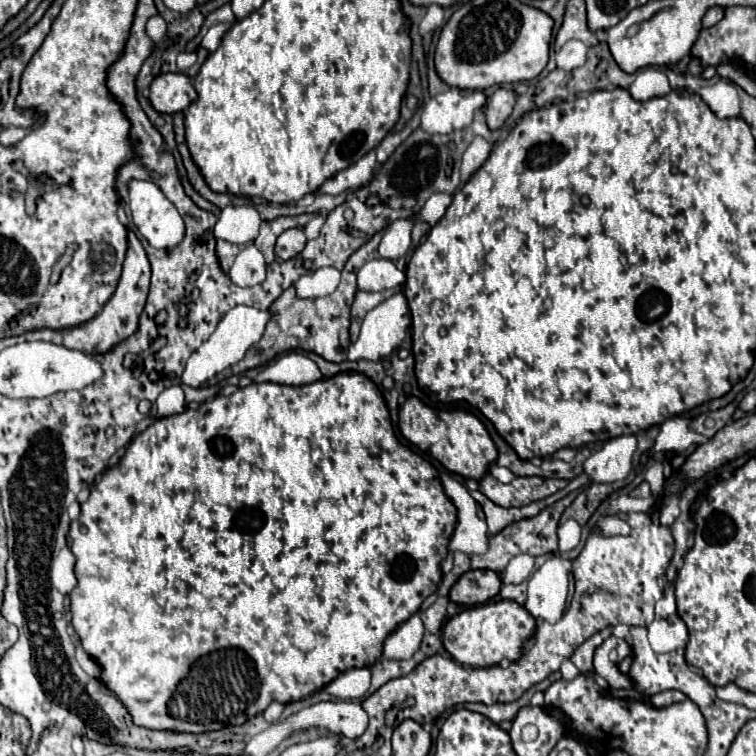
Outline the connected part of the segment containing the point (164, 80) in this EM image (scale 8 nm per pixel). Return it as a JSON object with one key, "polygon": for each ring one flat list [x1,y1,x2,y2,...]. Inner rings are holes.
{"polygon":[[185,73,157,75,149,87,149,103,159,113,177,113,197,99,191,79]]}

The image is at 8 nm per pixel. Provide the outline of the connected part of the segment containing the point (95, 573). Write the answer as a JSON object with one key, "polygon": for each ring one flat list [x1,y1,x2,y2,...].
{"polygon":[[341,373,329,379,319,379,315,383,309,385,301,385,301,387,289,387,289,385,277,385,277,383,251,383,243,389,237,389,233,395,223,397,217,395,211,401,205,401,199,405,199,409,185,409,179,415,171,415,171,417,163,417,153,421,143,433,139,433,125,449,123,457,119,459,117,467,109,467,101,479,91,487,89,499,85,503,81,503,81,517,77,521,71,521,69,527,69,537,71,537,71,553,75,555,77,563,75,563,75,577,77,577,77,585,75,589,69,593,69,613,71,613,71,625,81,641,83,651,93,657,93,661,101,667,101,681,107,685,107,689,123,703,123,707,127,709,127,713,131,715,133,723,139,727,147,727,147,729,157,729,157,731,173,731,173,733,209,733,209,731,217,731,229,725,241,725,243,721,263,713,267,709,269,703,277,701,277,703,293,703,299,701,315,691,319,691,321,687,325,687,327,683,331,683,335,677,339,677,341,673,355,669,355,667,369,667,373,665,381,653,383,653,383,641,389,633,393,633,401,623,405,623,411,615,415,615,421,607,421,603,425,601,427,595,431,595,439,581,441,581,441,573,439,573,439,563,447,557,449,553,449,537,455,529,457,523,457,509,453,507,451,499,445,495,443,485,439,483,439,475,437,469,423,459,421,455,413,453,411,449,403,447,395,433,393,433,393,425,389,419,389,411,387,405,383,401,383,395,379,391,379,387,365,377,363,373]]}

